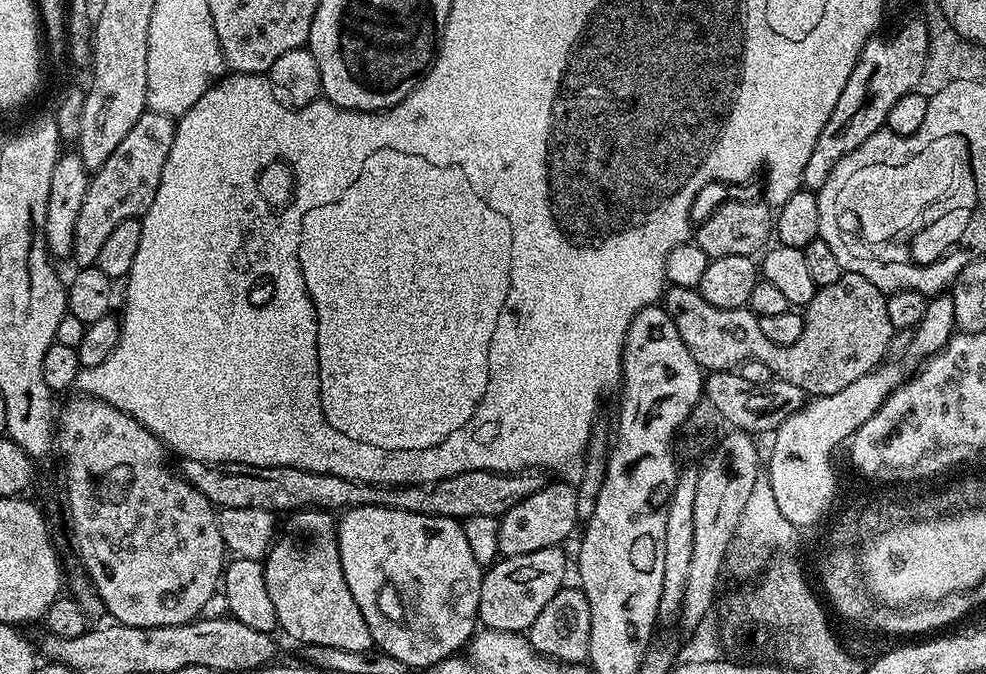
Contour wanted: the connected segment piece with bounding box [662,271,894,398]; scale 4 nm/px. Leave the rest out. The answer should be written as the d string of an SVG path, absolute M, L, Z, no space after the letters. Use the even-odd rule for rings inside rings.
M843 272L838 282L816 289L814 298L803 309L804 325L798 342L778 346L762 334L760 317L751 308L710 306L700 291L686 286L669 287L662 297L662 306L670 314L670 322L678 329L690 358L698 362L705 373L731 372L747 360L757 360L770 366L773 377L798 386L809 397L838 394L850 382L858 382L868 372L880 366L892 344L894 329L886 315L888 296L866 282L862 274Z

